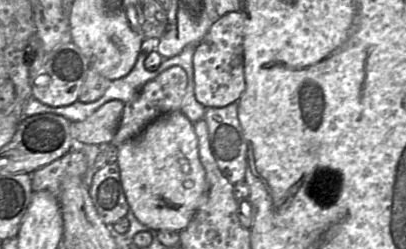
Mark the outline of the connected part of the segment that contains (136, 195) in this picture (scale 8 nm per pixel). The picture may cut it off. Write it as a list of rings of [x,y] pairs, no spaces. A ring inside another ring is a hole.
[[[181,111],[171,112],[150,123],[137,137],[117,147],[116,163],[129,209],[140,223],[153,230],[180,232],[187,227],[196,212],[205,187],[205,170],[199,159],[198,139],[193,124]]]

